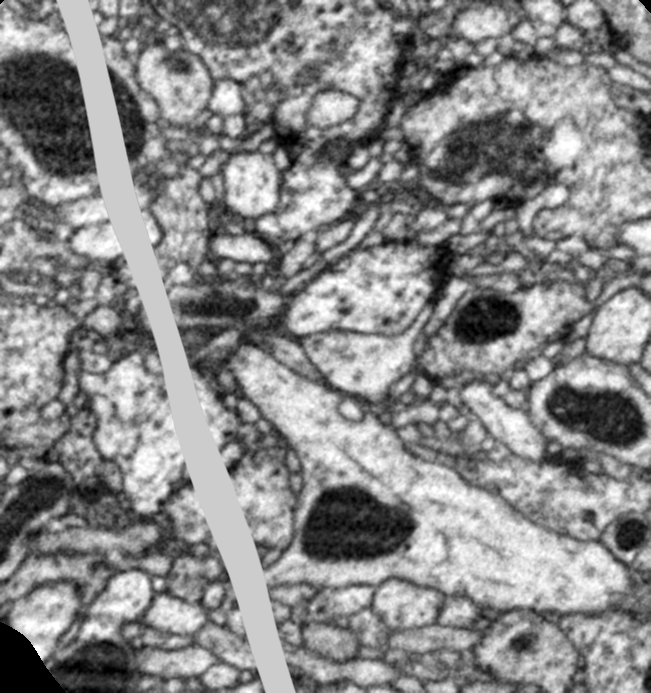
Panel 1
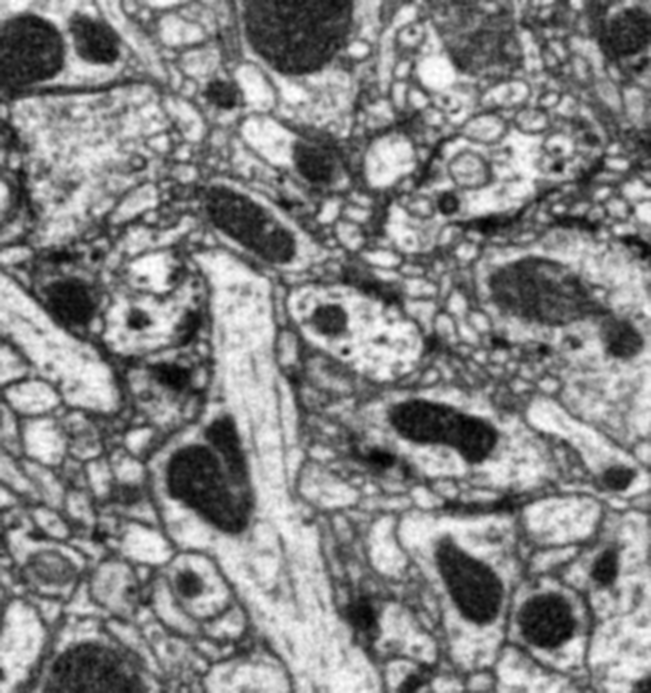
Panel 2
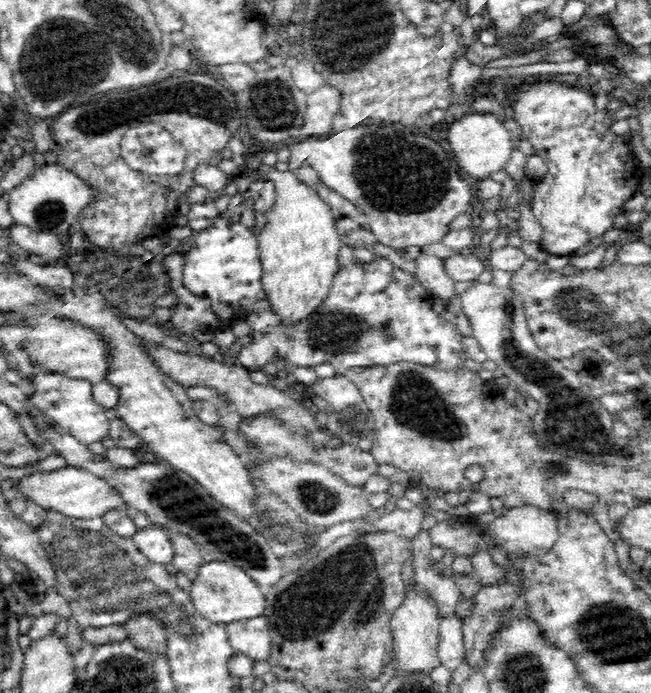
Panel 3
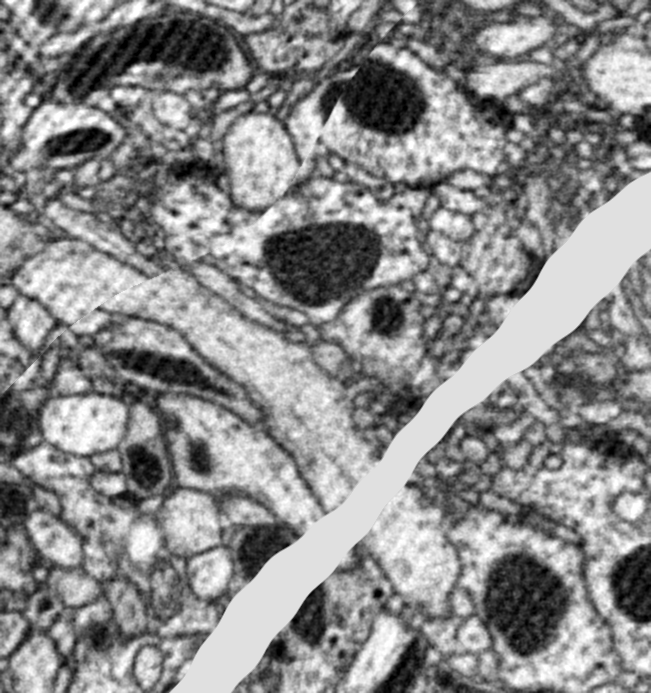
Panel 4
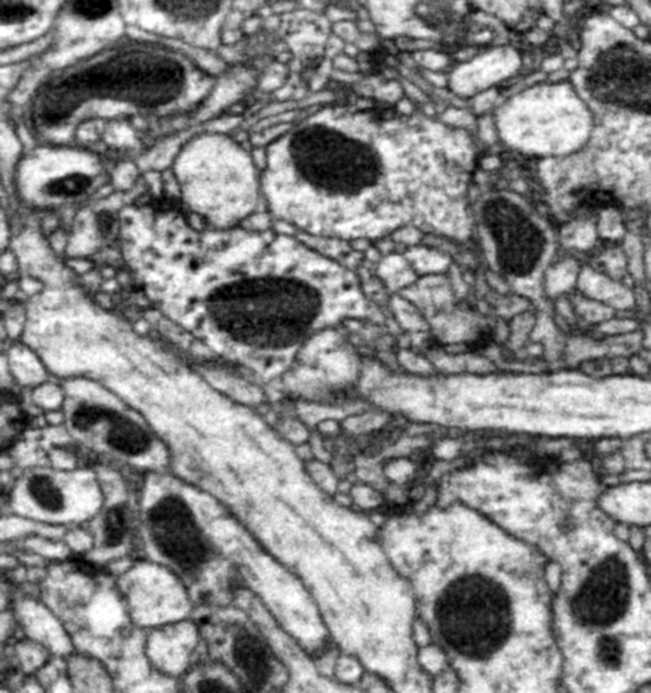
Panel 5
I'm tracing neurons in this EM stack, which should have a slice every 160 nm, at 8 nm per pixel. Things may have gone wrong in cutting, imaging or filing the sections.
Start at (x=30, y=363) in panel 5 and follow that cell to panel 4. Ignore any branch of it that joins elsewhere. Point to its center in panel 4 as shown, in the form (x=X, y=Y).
(x=30, y=321)

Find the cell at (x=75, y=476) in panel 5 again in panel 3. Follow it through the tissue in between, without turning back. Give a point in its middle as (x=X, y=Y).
(x=80, y=494)

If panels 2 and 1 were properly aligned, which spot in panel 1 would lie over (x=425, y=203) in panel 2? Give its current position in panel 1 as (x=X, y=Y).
(x=306, y=172)

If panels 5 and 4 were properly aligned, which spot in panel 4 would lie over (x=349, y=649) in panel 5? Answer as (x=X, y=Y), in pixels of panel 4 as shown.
(x=398, y=614)

